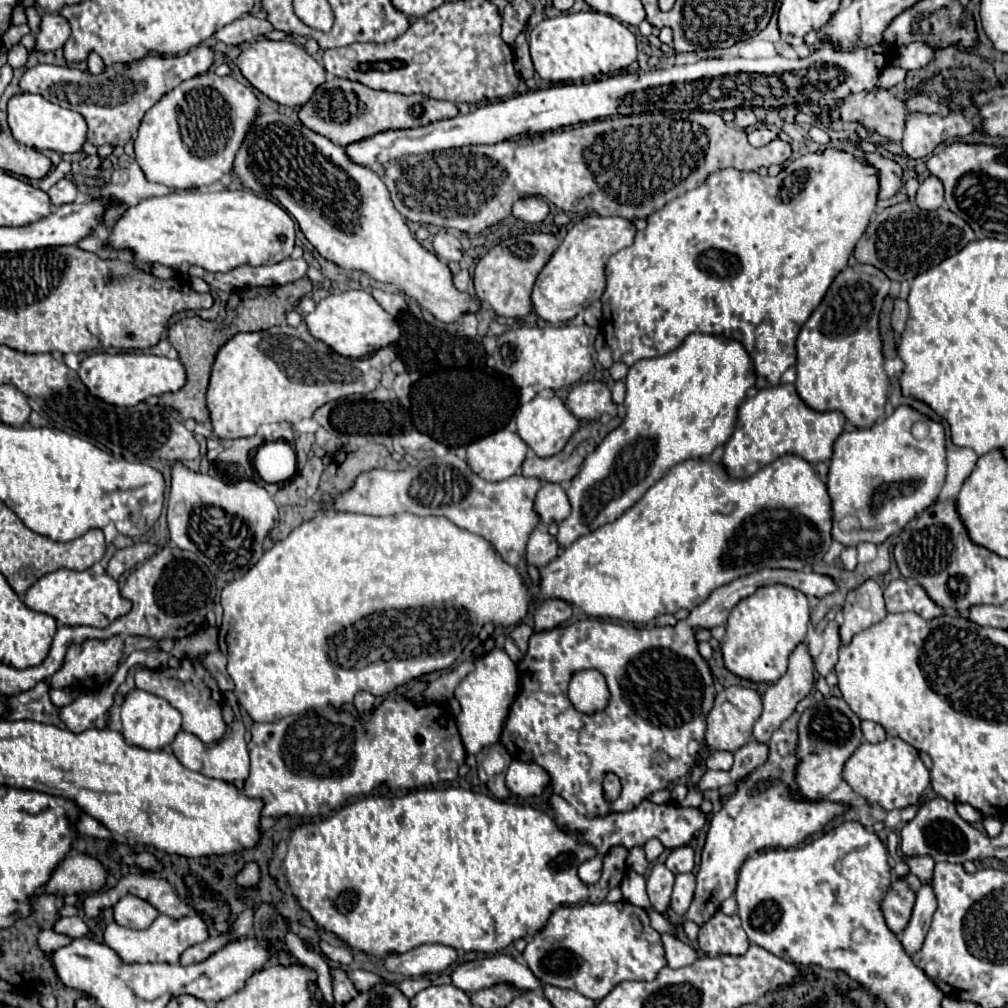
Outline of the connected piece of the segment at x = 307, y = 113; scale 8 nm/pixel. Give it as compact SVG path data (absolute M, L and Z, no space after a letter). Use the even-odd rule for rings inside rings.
M333 78L321 84L321 88L317 88L311 100L299 110L299 120L309 130L321 136L327 136L331 142L349 146L353 142L371 138L379 132L419 128L431 122L453 118L457 114L459 110L453 102L431 100L421 94L405 96L405 94L393 94L393 92L383 92L383 90L371 90L359 82L351 82L345 78Z

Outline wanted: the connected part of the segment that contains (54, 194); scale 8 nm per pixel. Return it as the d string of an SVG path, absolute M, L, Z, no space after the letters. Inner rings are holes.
M63 178L47 194L49 194L53 206L61 206L61 204L75 202L77 196L79 196L79 190L77 190L77 186L73 182L69 182L67 178Z

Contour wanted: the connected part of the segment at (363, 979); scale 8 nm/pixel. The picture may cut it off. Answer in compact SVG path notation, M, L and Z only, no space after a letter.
M351 970L349 976L353 976L353 982L357 984L357 990L365 990L365 988L373 988L373 984L379 984L383 978L379 978L373 972L365 972L365 970Z

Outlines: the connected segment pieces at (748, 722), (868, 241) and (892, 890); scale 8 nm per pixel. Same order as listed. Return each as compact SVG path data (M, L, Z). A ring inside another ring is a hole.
M731 686L715 696L715 706L707 714L707 748L735 752L751 740L755 720L761 716L761 696L751 688Z
M901 202L885 208L871 220L863 238L855 248L855 258L861 264L871 264L885 272L891 280L913 280L917 274L941 264L945 258L957 254L969 242L975 240L975 232L949 208L937 212L921 212L913 202Z
M893 878L885 898L881 900L881 910L887 926L897 934L905 930L911 918L911 910L915 904L915 892L909 888L905 878Z

